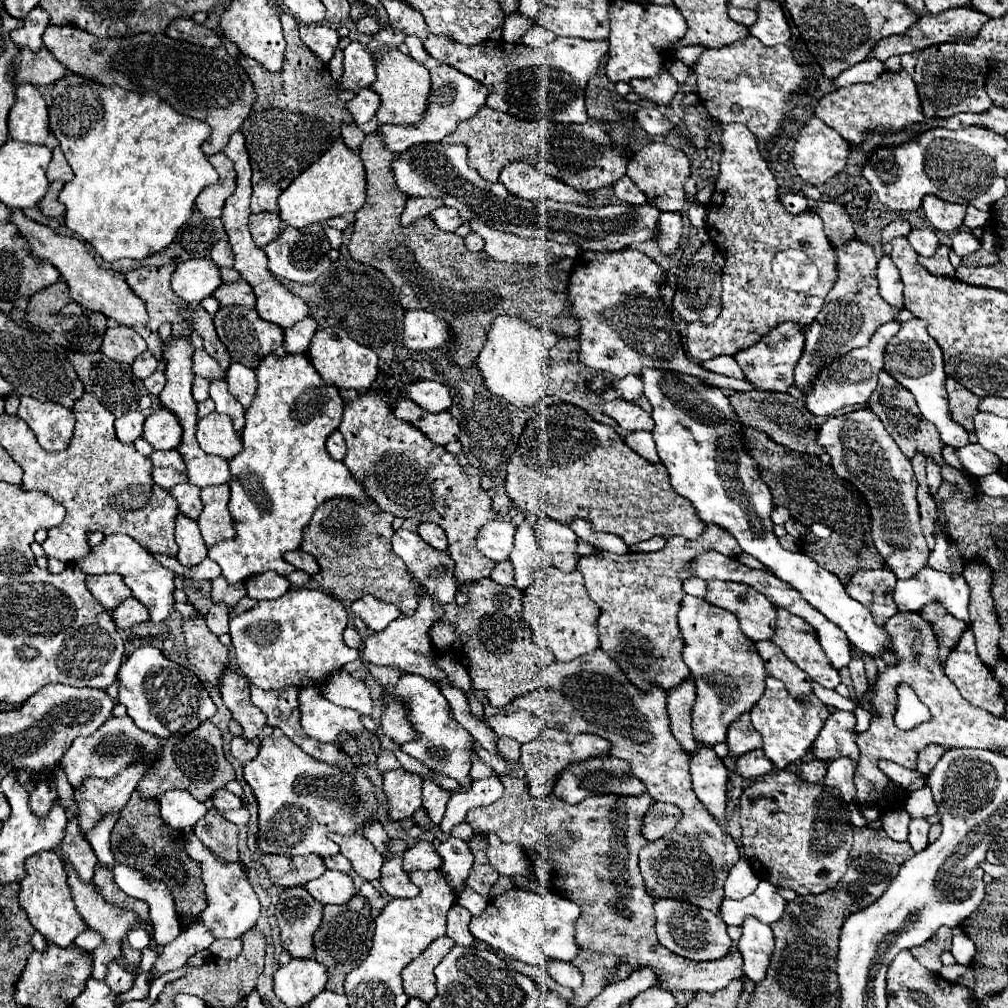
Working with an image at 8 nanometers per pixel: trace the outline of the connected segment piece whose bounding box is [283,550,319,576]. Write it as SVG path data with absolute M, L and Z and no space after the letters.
M293 550L293 552L285 552L285 556L283 556L289 564L293 564L297 570L305 570L307 574L317 574L319 572L319 564L317 564L317 560L311 556L311 554L307 554L307 552L303 552L303 550Z

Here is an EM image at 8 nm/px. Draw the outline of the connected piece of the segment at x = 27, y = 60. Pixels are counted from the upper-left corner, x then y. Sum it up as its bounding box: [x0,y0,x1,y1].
[15,48,69,86]

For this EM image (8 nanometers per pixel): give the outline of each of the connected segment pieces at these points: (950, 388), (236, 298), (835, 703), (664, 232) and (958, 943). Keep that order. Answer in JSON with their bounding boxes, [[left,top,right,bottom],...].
[[945,378,979,432],[213,280,255,306],[813,684,855,712],[659,212,681,254],[951,928,976,966]]

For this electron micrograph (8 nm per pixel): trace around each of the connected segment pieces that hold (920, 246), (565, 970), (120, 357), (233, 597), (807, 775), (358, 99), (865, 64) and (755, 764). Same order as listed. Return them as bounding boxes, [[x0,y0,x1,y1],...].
[[907,230,939,256],[547,960,583,990],[101,326,147,364],[211,576,245,608],[799,760,827,782],[347,88,379,126],[833,60,885,88],[735,750,771,778]]

